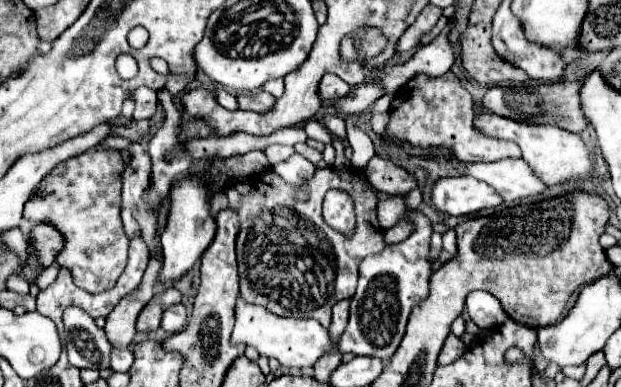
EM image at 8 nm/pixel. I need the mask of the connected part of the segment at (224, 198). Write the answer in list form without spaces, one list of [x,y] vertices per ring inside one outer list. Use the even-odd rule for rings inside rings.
[[[336,168],[316,170],[308,182],[308,194],[308,202],[296,202],[292,198],[292,186],[268,170],[254,180],[254,190],[246,196],[240,196],[232,186],[224,186],[216,192],[212,196],[212,214],[216,216],[216,212],[226,206],[234,206],[240,214],[242,230],[236,242],[236,256],[240,268],[240,294],[248,304],[260,304],[276,316],[318,318],[318,322],[328,328],[330,310],[336,300],[352,298],[356,292],[358,264],[362,258],[382,252],[386,242],[384,230],[376,220],[376,188],[364,182],[358,172],[342,172]],[[332,188],[348,190],[356,202],[358,226],[352,238],[334,234],[334,230],[322,222],[322,200]]]

